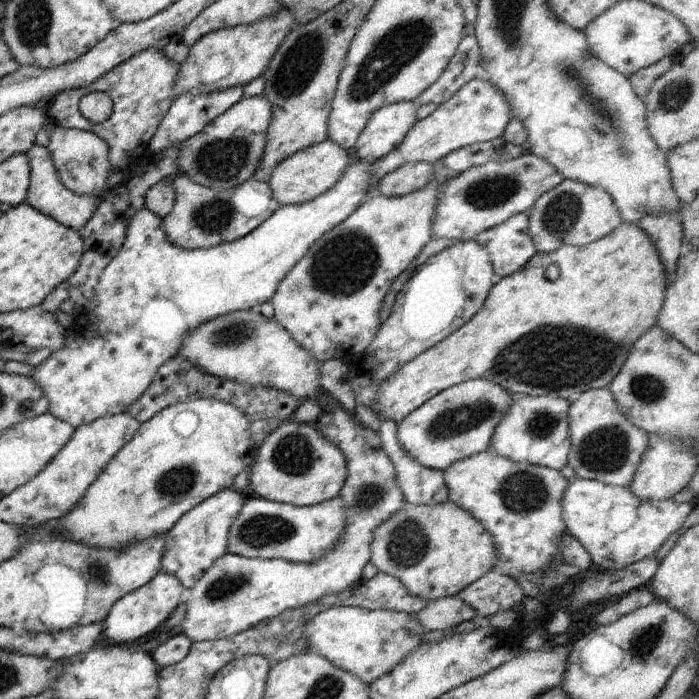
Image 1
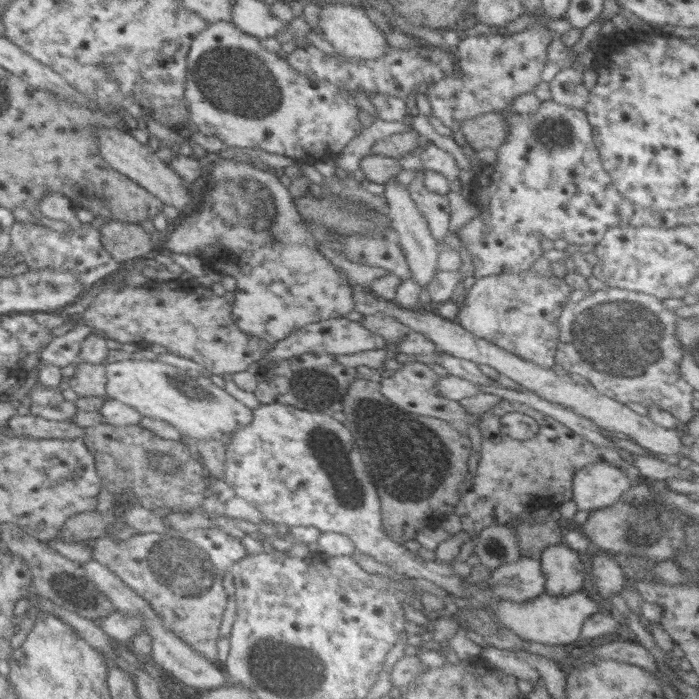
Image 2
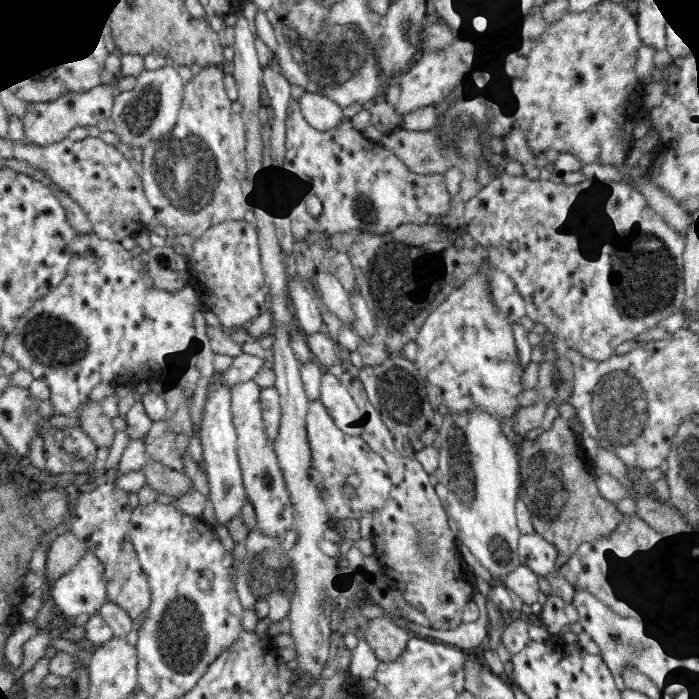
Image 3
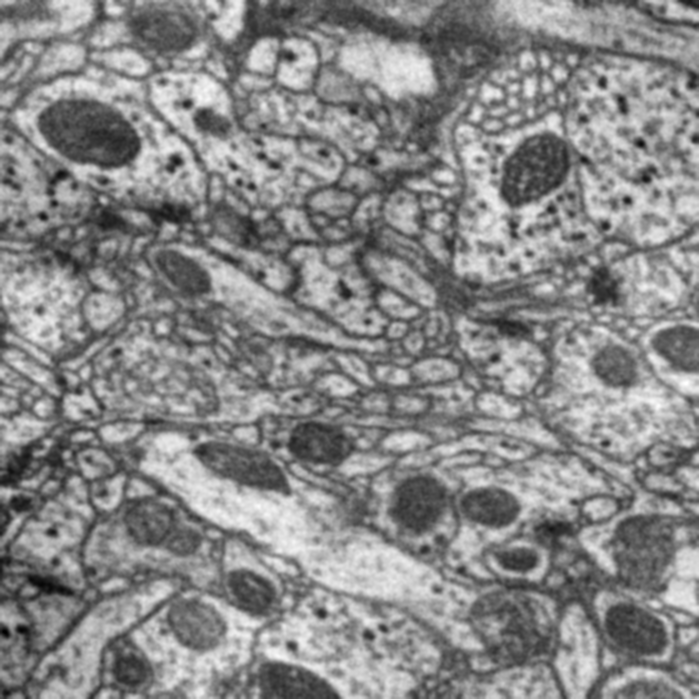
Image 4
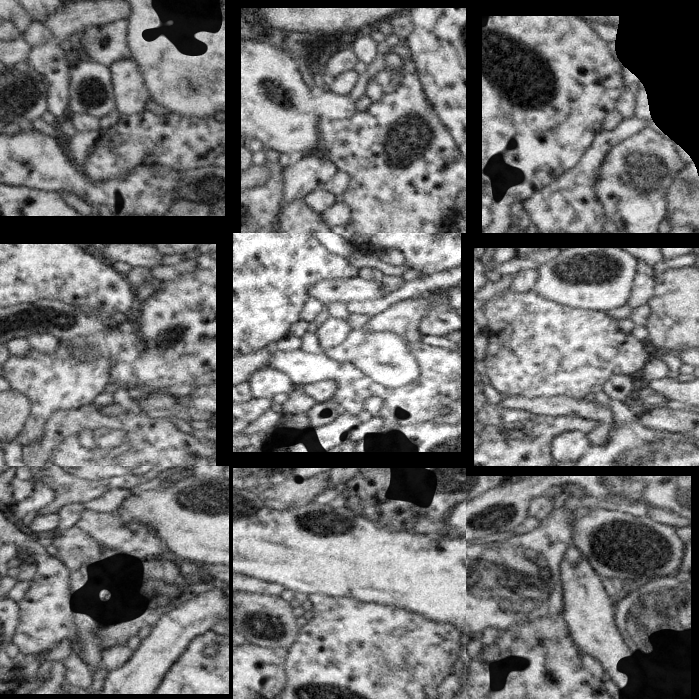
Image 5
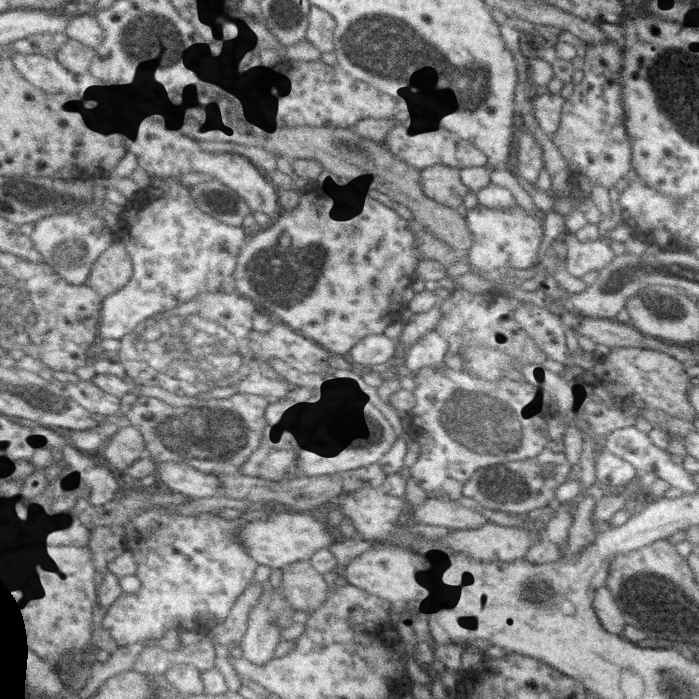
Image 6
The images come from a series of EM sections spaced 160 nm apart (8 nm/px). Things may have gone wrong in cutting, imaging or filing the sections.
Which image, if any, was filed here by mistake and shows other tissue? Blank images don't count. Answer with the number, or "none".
1

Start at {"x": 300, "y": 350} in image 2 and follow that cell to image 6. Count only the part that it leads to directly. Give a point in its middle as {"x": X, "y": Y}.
{"x": 373, "y": 351}

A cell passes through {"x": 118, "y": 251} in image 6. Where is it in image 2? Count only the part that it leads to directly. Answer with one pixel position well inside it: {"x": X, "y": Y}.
{"x": 124, "y": 241}

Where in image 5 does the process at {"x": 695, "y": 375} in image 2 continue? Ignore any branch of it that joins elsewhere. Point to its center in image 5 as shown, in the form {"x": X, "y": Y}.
{"x": 590, "y": 276}

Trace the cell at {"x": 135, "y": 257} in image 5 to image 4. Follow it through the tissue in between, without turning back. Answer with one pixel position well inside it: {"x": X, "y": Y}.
{"x": 296, "y": 223}

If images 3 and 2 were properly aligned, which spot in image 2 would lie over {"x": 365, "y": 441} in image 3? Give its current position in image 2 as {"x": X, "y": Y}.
{"x": 291, "y": 338}

